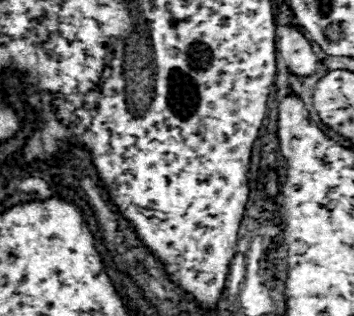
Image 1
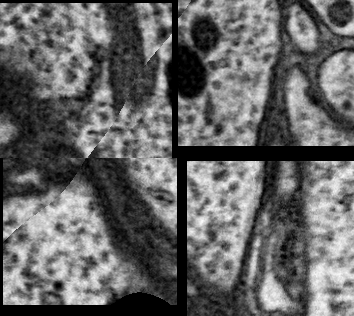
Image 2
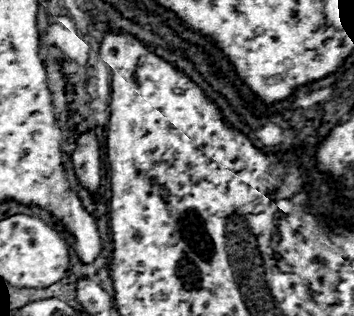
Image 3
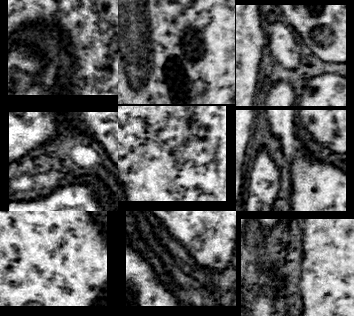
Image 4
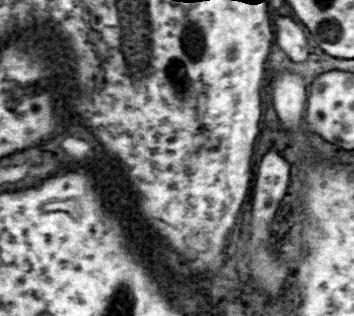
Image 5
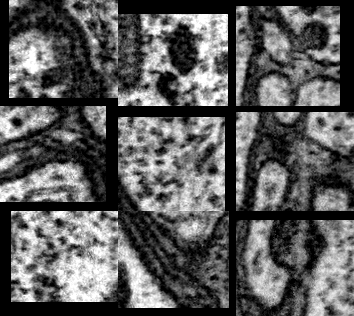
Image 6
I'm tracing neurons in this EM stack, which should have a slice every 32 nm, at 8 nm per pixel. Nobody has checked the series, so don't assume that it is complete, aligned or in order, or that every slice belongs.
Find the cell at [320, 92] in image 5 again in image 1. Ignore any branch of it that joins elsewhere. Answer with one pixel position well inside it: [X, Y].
[352, 105]

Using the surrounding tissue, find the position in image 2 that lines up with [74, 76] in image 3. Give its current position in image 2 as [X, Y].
[280, 263]

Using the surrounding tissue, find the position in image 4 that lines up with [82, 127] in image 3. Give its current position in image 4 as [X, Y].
[273, 225]

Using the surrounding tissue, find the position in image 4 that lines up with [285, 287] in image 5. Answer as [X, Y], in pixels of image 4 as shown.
[290, 295]

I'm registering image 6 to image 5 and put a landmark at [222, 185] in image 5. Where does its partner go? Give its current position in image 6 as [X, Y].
[210, 196]

